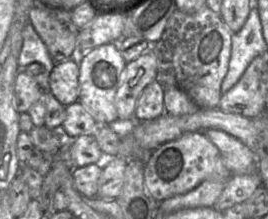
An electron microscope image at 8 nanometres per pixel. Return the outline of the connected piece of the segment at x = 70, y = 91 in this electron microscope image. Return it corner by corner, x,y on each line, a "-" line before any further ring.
73,60
56,63
49,76
49,91
64,106
79,102
79,66

